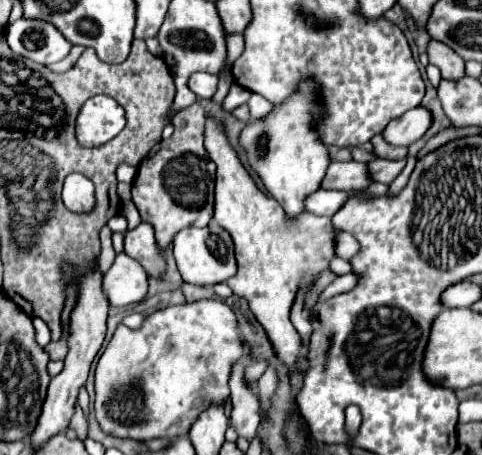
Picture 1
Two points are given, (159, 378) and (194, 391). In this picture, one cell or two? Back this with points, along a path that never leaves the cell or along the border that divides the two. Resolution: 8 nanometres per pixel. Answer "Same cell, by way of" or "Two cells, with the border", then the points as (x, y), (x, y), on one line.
Same cell, by way of (177, 386)

